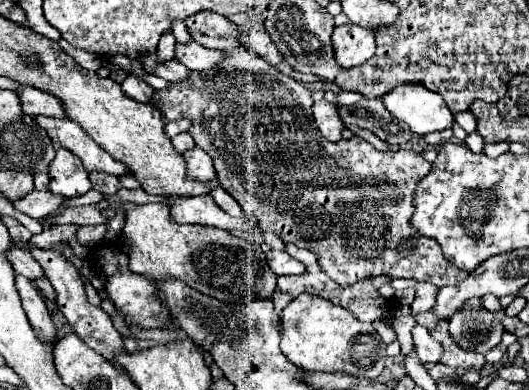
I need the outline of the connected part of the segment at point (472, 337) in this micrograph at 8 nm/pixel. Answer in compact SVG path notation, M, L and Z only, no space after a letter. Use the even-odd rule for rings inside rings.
M477 297L469 299L465 307L467 311L455 313L449 323L449 331L461 347L475 347L479 341L501 341L501 323L489 311L471 311L481 307L481 301Z

